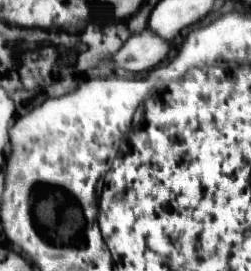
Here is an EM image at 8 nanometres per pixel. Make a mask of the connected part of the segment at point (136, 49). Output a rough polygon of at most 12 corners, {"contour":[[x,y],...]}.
{"contour":[[145,29],[127,39],[113,63],[145,71],[167,59],[171,41]]}

